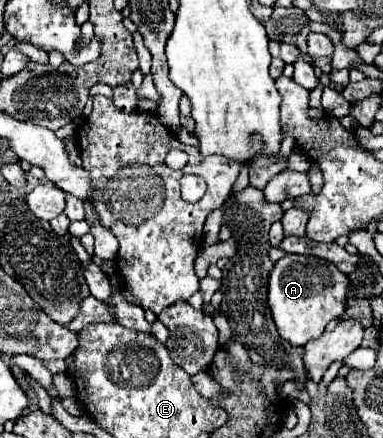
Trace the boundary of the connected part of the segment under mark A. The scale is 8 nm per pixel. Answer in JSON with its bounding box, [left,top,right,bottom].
[268,254,350,346]

